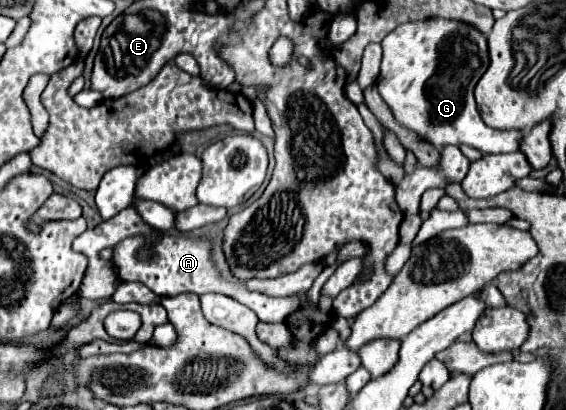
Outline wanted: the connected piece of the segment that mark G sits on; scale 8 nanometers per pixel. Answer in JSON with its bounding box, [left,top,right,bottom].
[376,18,522,154]

